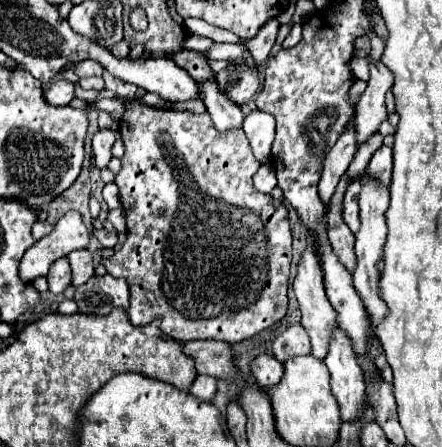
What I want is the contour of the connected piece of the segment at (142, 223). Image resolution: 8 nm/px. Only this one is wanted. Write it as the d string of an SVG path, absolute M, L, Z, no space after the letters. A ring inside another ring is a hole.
M134 100L132 104L130 102L126 104L126 112L120 118L120 136L124 140L124 156L120 158L122 168L116 175L115 183L119 188L120 202L122 202L122 208L124 208L126 220L128 220L128 238L118 252L114 252L110 258L102 258L100 262L108 274L128 280L128 284L130 284L130 308L128 308L130 322L134 326L146 326L160 316L162 318L160 330L178 342L220 340L220 342L228 342L228 344L248 340L248 338L256 336L258 332L270 328L272 324L280 322L286 316L286 308L288 308L286 290L288 290L288 274L290 274L290 262L292 262L292 234L290 234L288 210L284 208L284 204L280 200L274 202L272 196L254 190L252 176L260 168L260 162L256 162L256 158L254 158L244 130L240 128L240 130L228 130L228 134L220 134L214 128L208 114L162 110L162 108L152 108L152 106L146 106L146 104ZM162 134L170 136L172 148L162 146L162 140L164 140Z

